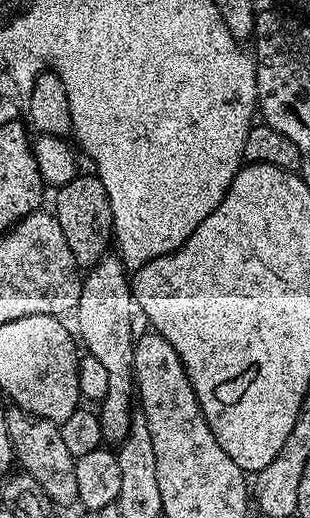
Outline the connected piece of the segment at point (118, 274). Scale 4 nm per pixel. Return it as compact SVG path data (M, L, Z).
M106 253L105 257L100 258L94 266L88 267L75 311L78 330L76 333L79 335L80 345L91 356L95 356L95 360L100 360L107 372L107 396L103 396L99 404L101 436L106 443L122 443L132 428L135 413L133 314L135 315L135 303L127 267L116 253Z

